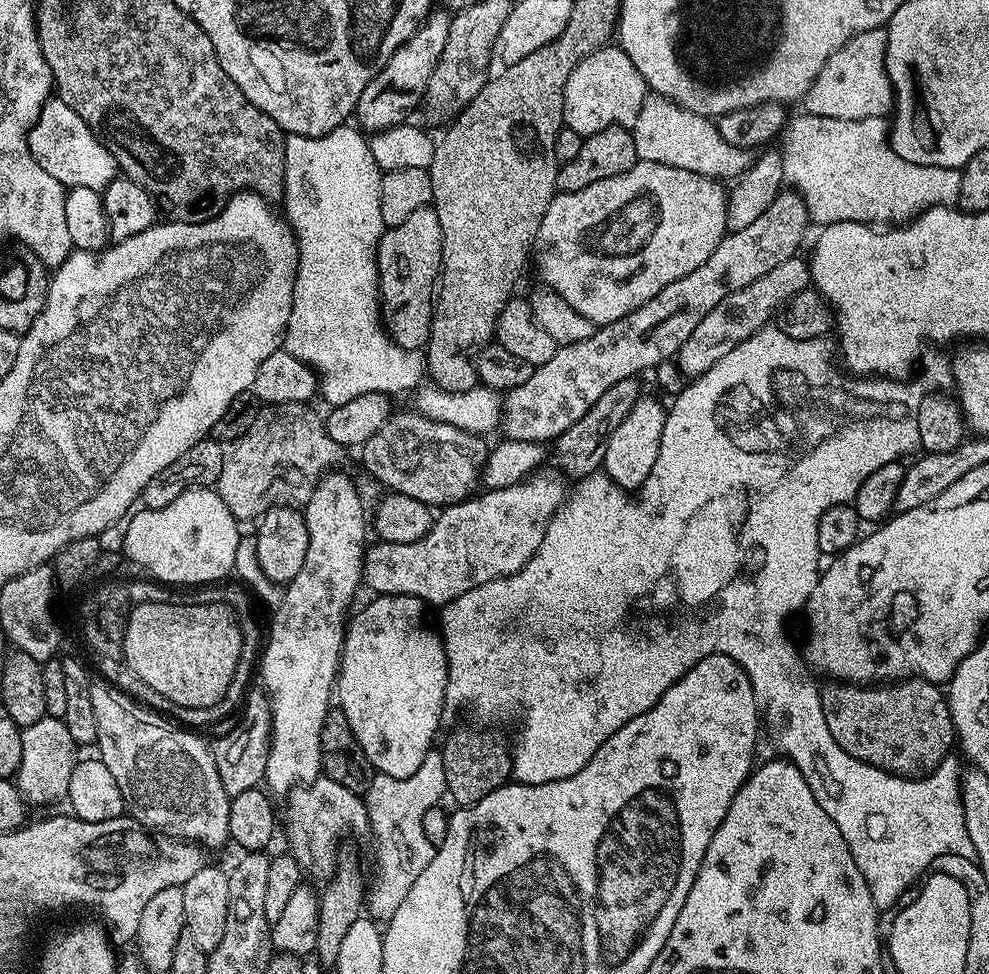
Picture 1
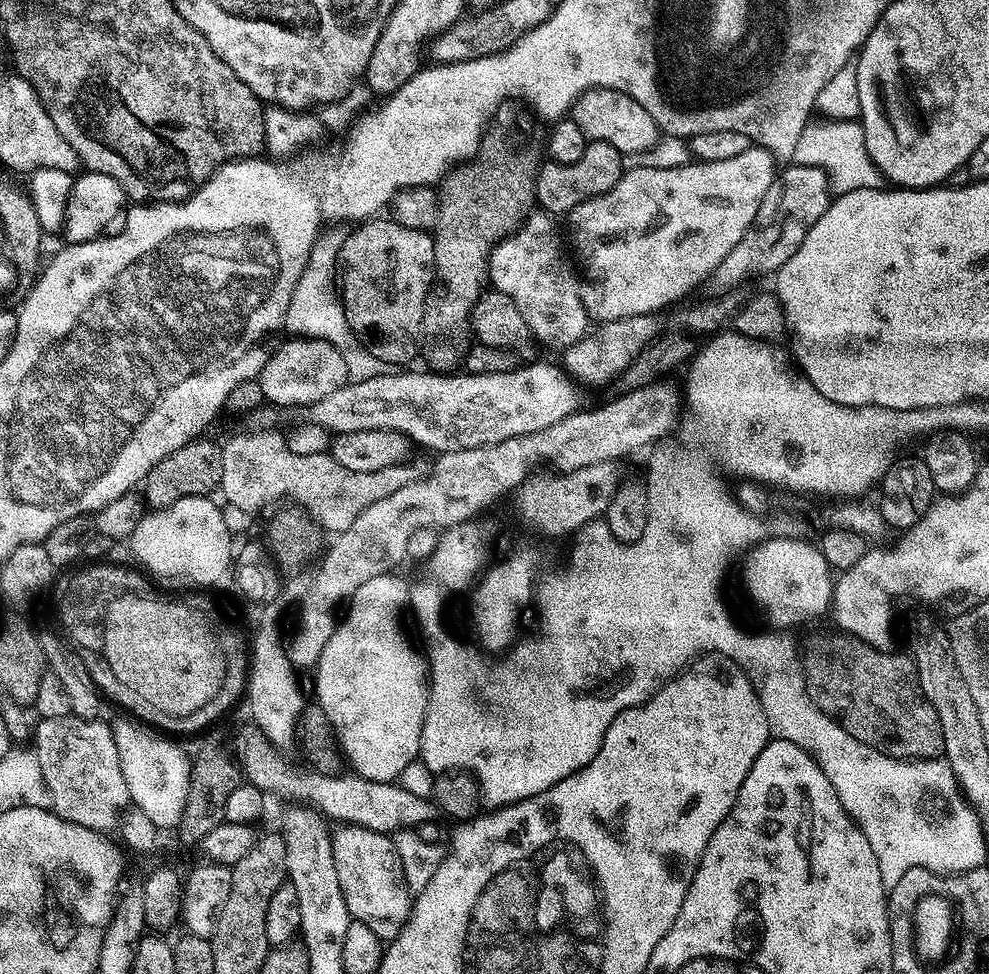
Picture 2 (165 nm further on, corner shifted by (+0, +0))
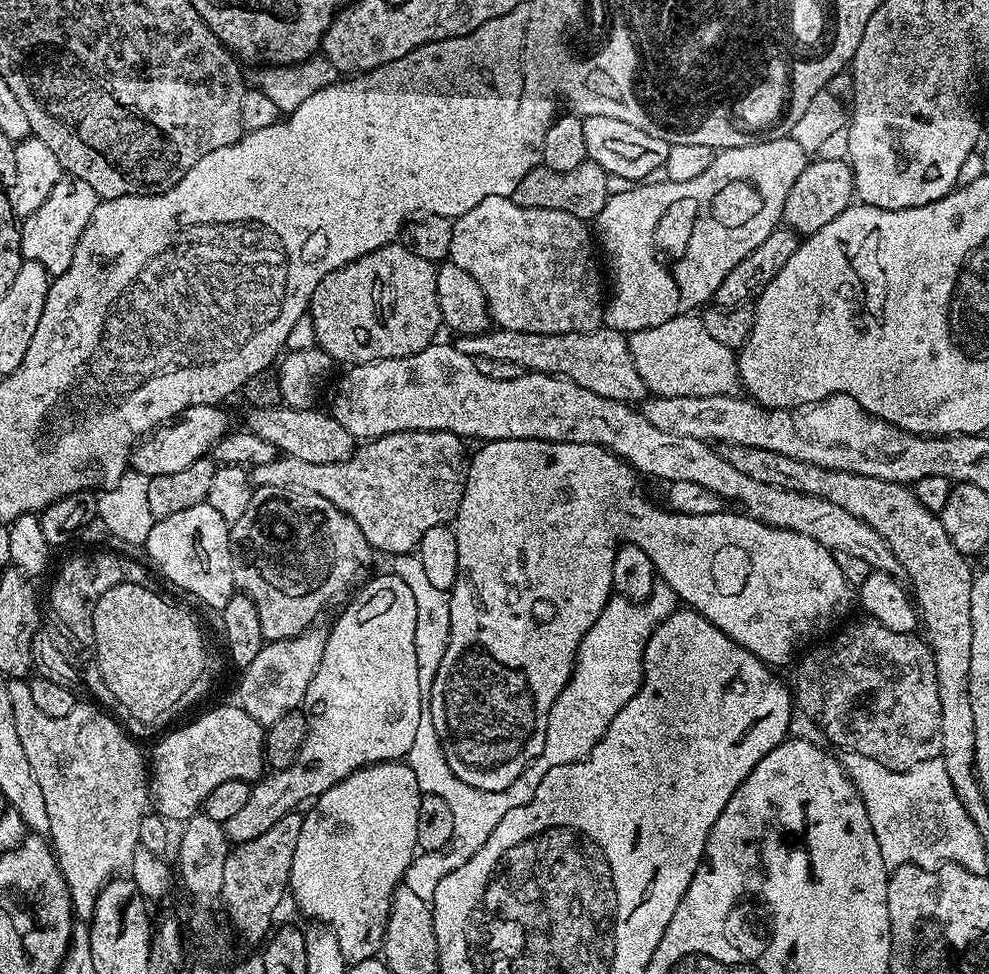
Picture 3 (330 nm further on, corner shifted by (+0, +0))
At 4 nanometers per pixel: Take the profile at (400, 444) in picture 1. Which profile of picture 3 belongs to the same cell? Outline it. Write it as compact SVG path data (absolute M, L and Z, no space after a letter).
M252 408L249 411L247 427L258 438L266 438L266 442L274 442L279 453L294 458L302 458L302 462L342 462L349 460L358 447L356 437L336 420L335 415L316 412L311 408Z

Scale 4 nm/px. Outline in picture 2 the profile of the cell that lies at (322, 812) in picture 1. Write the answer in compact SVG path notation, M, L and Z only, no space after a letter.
M340 826L336 829L332 836L332 857L349 917L357 925L369 928L381 942L395 940L411 916L414 903L414 896L408 891L403 876L403 862L395 839L383 832L359 827Z

